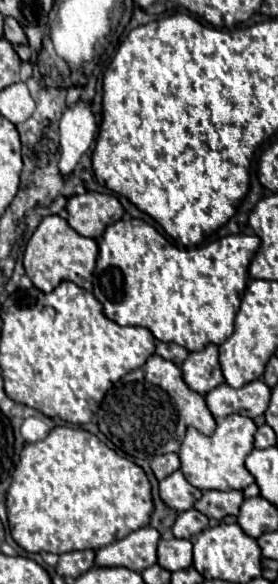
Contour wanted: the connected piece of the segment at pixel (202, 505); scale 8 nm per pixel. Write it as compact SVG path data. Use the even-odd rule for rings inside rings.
M207 490L201 500L195 502L195 510L203 512L209 518L223 520L227 514L239 514L239 506L243 502L243 490Z

